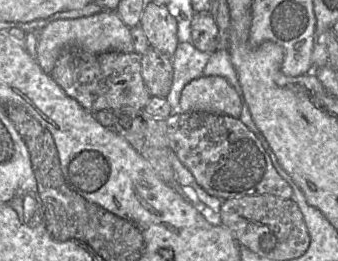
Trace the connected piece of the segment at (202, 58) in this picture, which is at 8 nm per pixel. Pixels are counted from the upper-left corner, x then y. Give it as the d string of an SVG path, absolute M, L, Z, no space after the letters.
M190 41L179 42L172 56L173 80L165 97L172 112L178 110L181 91L195 78L203 76L210 53L198 50Z

